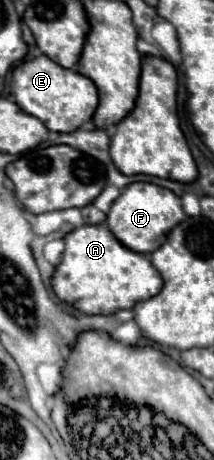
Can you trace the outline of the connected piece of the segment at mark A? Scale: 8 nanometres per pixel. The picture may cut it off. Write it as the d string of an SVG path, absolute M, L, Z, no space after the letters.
M104 223L82 225L66 233L64 245L62 261L52 275L52 289L60 301L86 315L110 315L118 309L132 309L134 303L150 299L162 289L162 277L150 259L118 243Z

